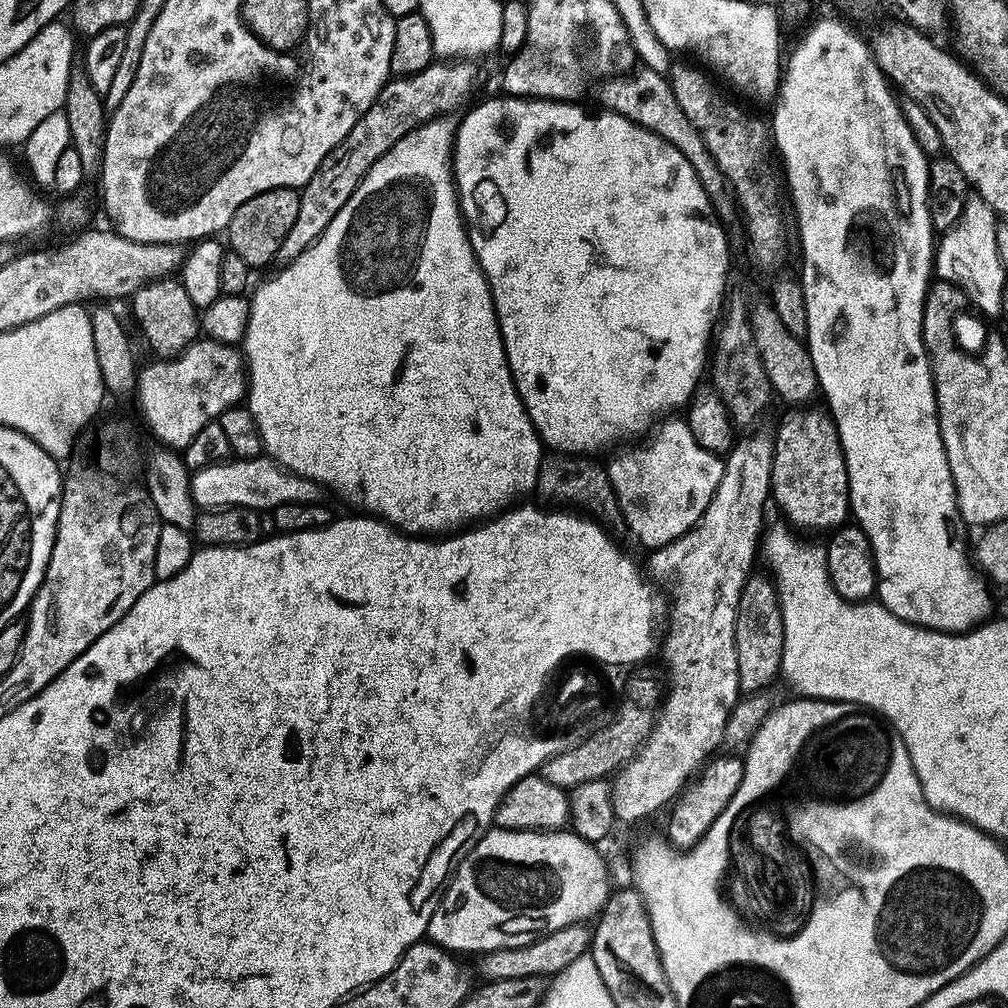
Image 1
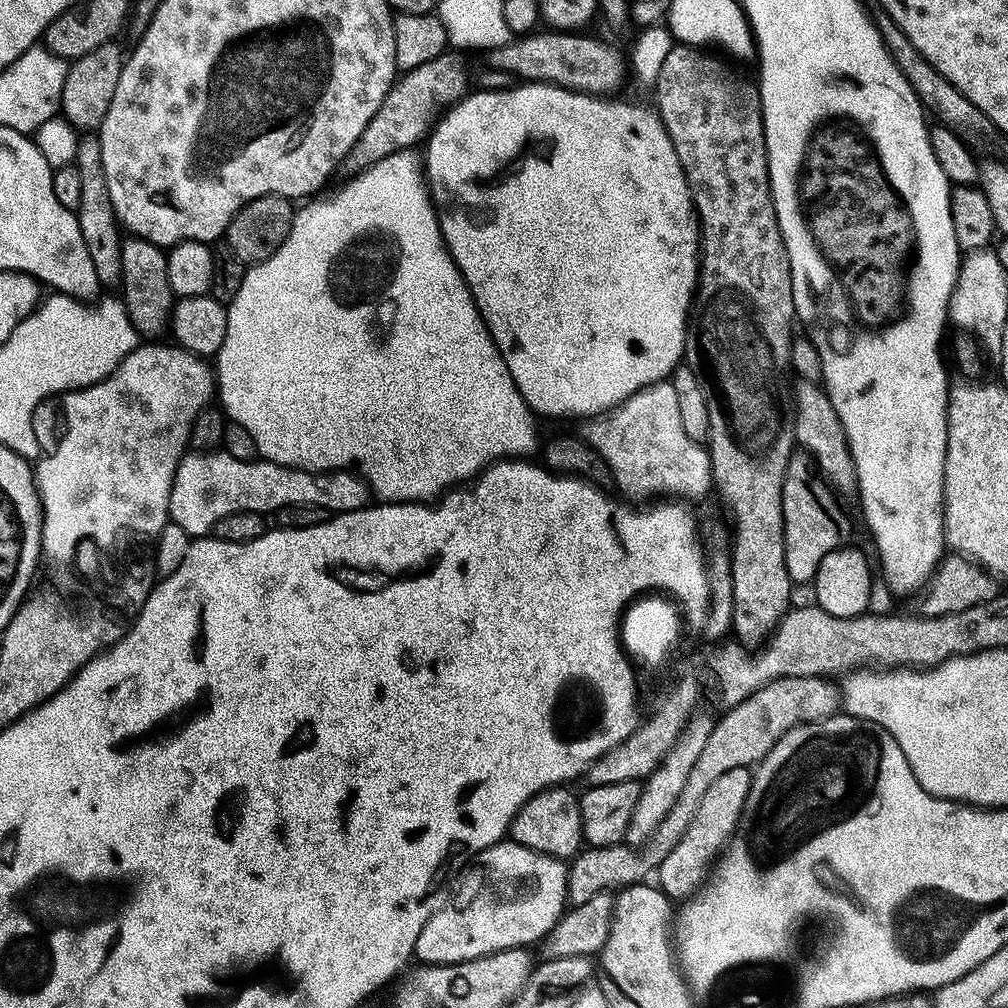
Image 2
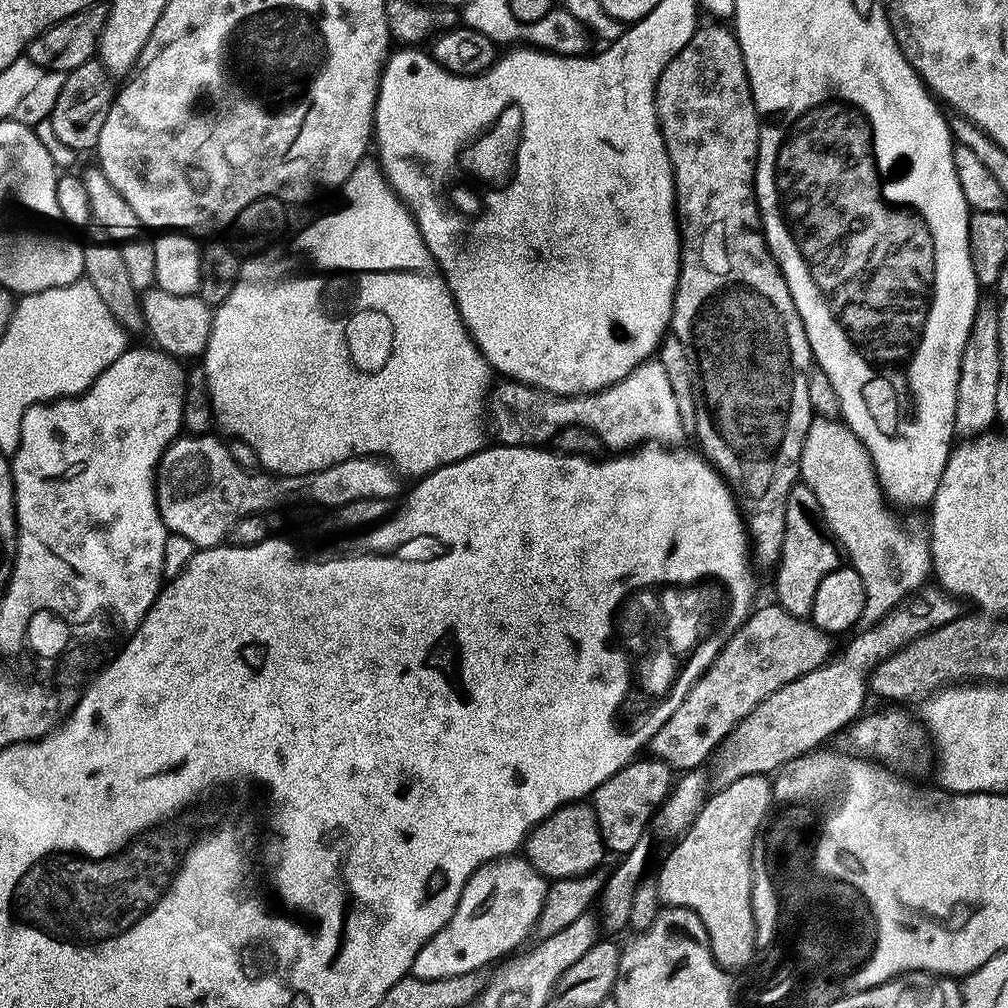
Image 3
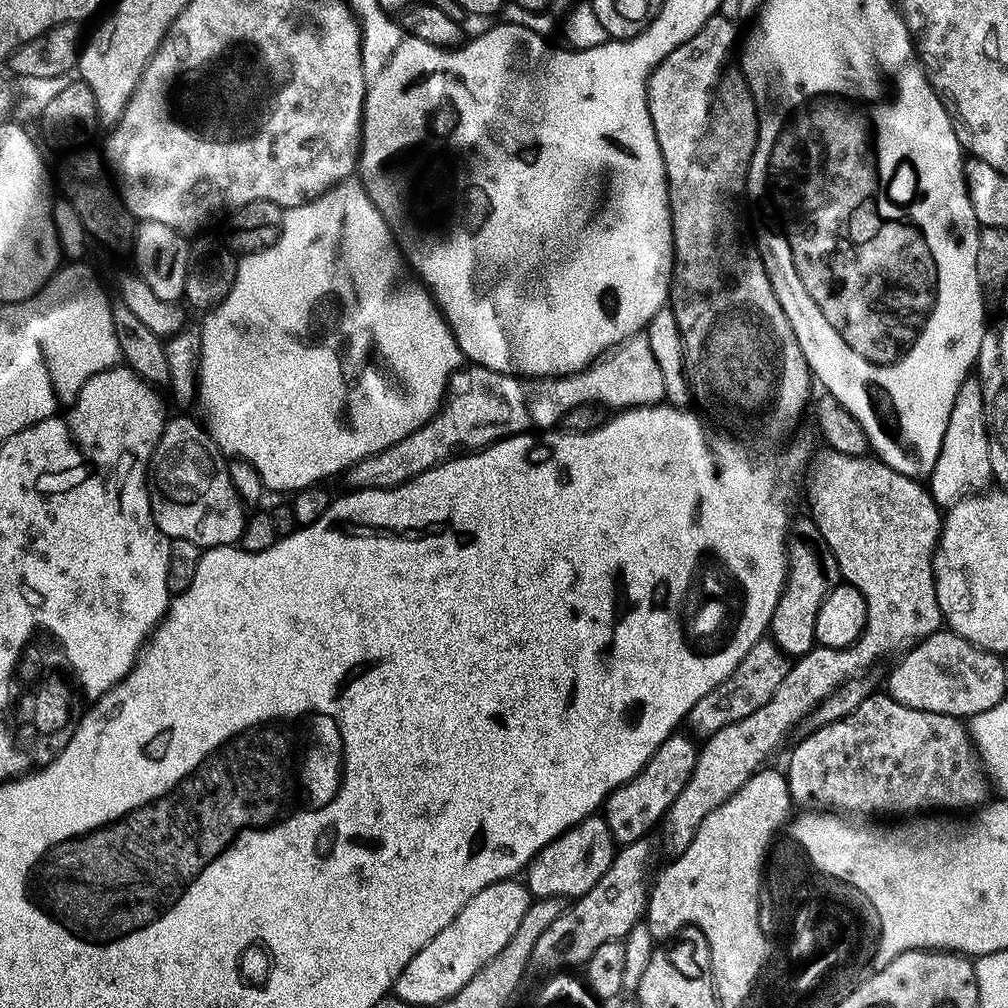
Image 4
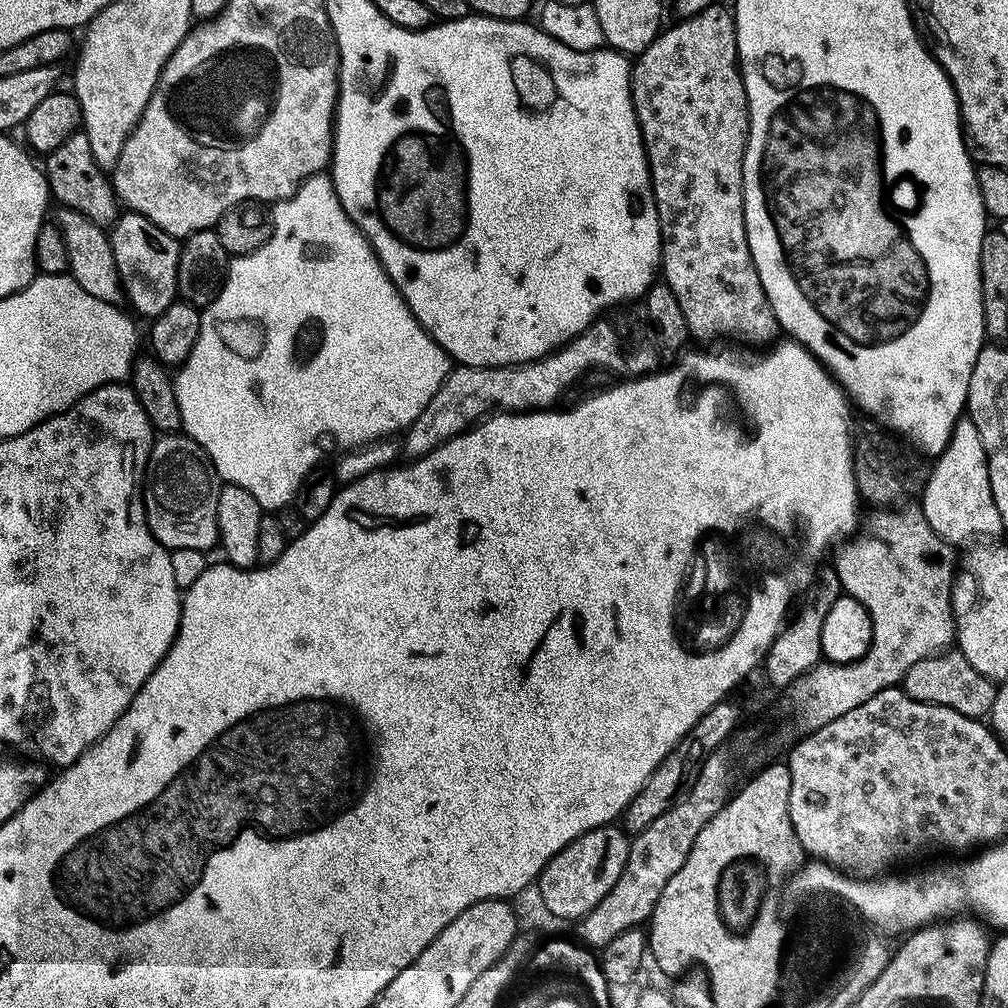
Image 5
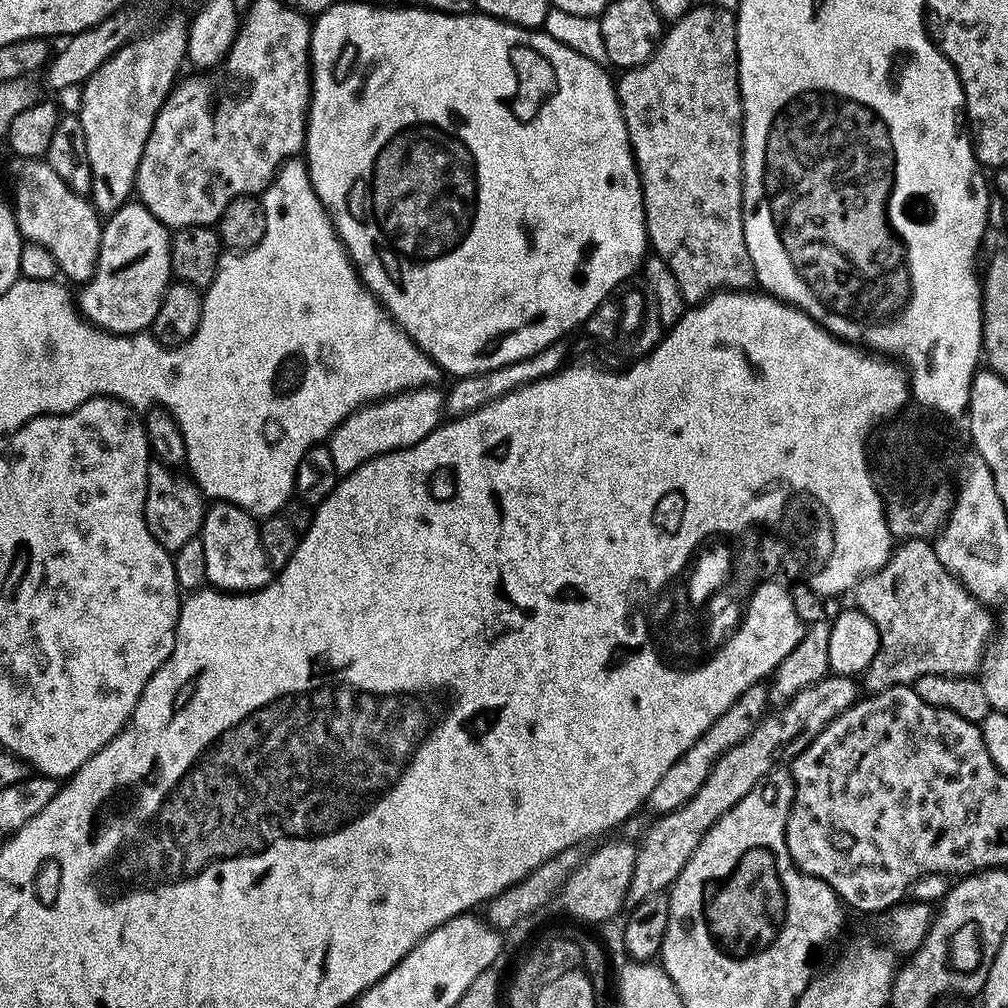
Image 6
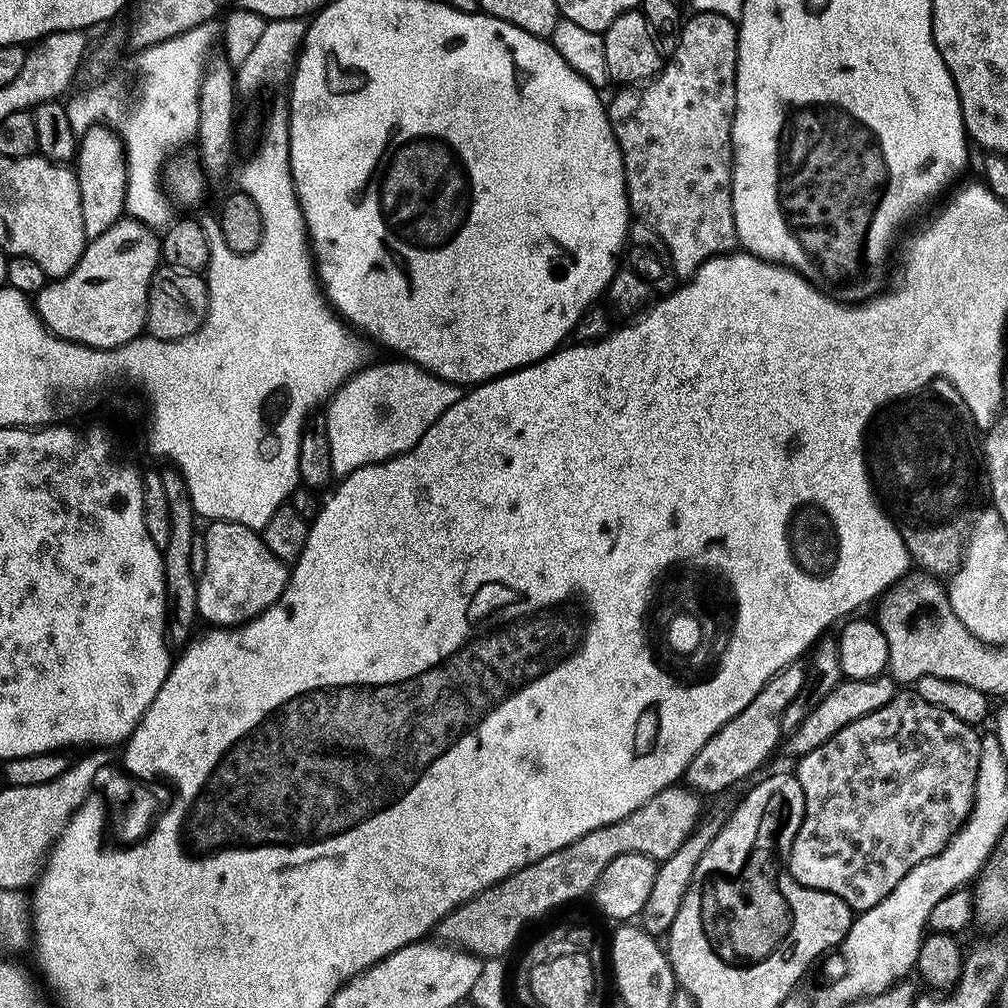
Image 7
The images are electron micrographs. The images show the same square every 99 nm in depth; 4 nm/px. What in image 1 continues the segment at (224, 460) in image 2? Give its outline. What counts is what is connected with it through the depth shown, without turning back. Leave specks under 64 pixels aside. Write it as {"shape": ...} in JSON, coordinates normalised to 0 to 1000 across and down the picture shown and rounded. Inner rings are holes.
{"shape":[[[256,451],[251,456],[227,454],[216,460],[203,464],[195,464],[189,469],[190,497],[198,506],[213,506],[216,504],[253,504],[255,506],[273,506],[276,502],[288,498],[313,500],[320,497],[322,485],[298,472],[279,464],[273,456]]]}

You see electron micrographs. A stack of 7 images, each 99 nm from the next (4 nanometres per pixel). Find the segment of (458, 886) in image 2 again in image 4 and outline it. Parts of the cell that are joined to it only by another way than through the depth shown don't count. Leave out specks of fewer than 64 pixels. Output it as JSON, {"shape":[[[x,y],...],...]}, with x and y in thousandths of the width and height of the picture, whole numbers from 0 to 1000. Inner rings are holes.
{"shape":[[[512,871],[495,873],[482,879],[482,883],[474,883],[474,887],[470,887],[470,891],[466,891],[466,895],[462,895],[462,899],[454,903],[450,915],[446,915],[446,919],[442,919],[438,927],[423,935],[423,938],[419,938],[419,942],[415,942],[411,950],[407,950],[407,954],[399,962],[391,977],[392,991],[401,992],[407,998],[413,996],[436,998],[440,992],[452,988],[454,982],[458,982],[458,978],[462,978],[462,974],[466,974],[466,970],[470,970],[470,966],[474,966],[474,962],[478,962],[478,958],[482,958],[482,954],[486,954],[486,950],[490,950],[490,946],[494,946],[494,942],[498,942],[498,938],[502,938],[502,935],[510,931],[510,923],[514,923],[529,892],[523,876]]]}

